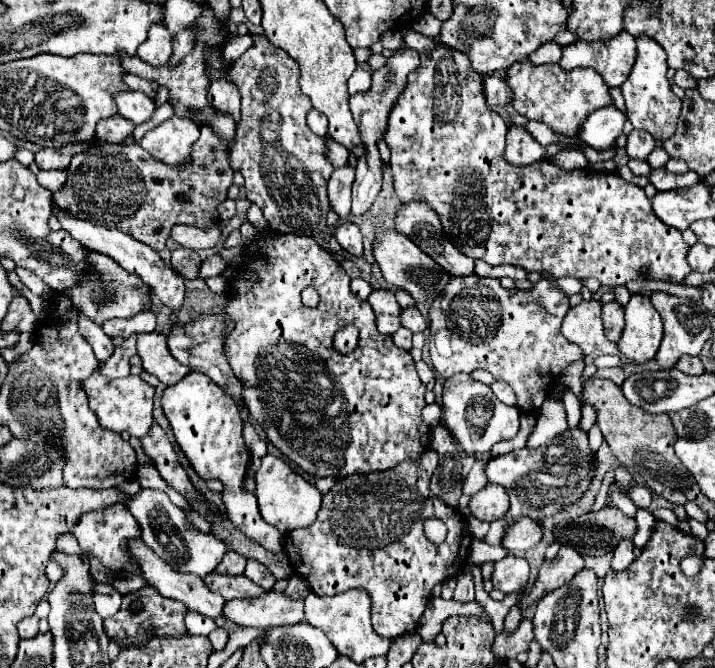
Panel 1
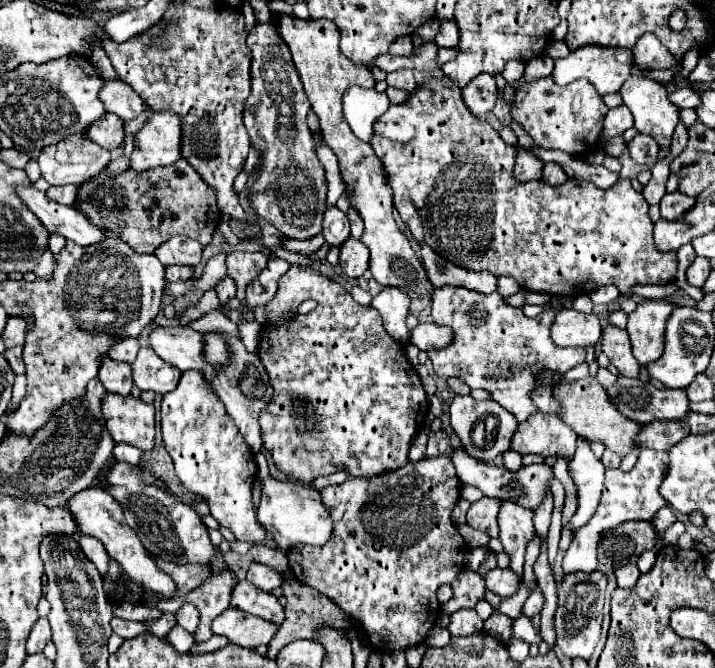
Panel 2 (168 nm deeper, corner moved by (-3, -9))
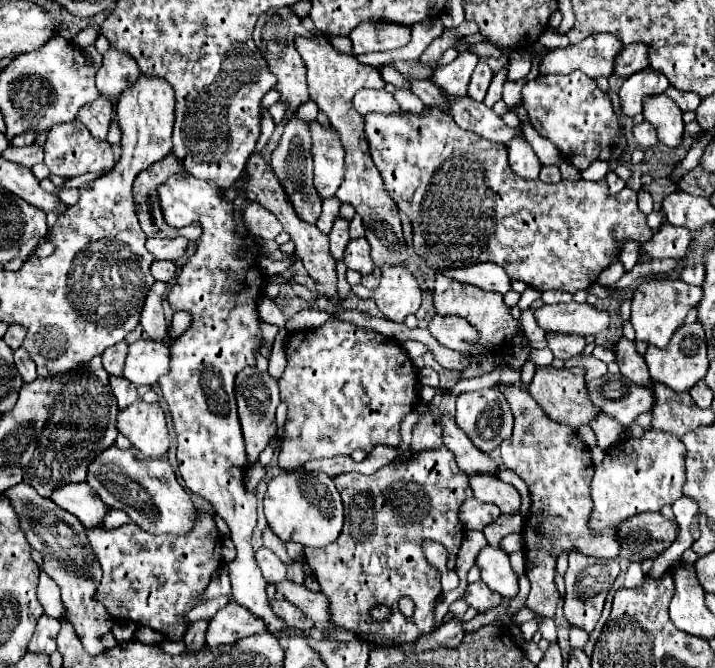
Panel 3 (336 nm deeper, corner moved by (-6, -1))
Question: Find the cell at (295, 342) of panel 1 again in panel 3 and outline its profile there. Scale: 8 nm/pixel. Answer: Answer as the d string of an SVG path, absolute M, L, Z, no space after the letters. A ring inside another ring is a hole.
M330 317L322 327L288 333L286 359L288 365L278 379L280 397L288 405L286 431L278 453L278 465L282 469L292 471L310 459L350 455L356 449L370 453L376 445L400 445L400 421L420 403L420 377L396 339Z

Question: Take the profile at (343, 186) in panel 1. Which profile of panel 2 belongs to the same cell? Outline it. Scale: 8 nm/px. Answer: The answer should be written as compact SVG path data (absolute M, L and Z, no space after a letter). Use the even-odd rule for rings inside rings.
M329 207L323 219L323 235L329 247L341 247L349 239L349 221L343 211Z

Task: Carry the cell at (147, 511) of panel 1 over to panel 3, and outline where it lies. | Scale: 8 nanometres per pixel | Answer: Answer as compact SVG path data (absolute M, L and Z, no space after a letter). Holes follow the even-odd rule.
M112 445L112 449L102 451L90 463L86 483L100 495L106 505L128 513L128 517L146 529L146 533L186 535L198 521L198 509L194 507L190 493L178 483L176 471L166 459L146 461L130 449L124 451Z

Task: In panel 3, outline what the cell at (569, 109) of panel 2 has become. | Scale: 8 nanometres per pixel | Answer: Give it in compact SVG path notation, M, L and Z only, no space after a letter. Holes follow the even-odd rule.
M574 71L568 75L538 75L522 87L522 103L530 115L532 127L542 137L552 141L580 171L598 157L608 157L608 161L618 159L626 147L626 139L618 117L614 115L610 97L584 73Z

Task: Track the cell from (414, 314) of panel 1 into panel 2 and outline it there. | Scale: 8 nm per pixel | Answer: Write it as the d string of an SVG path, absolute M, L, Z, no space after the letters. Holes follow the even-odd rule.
M419 323L411 333L411 343L421 351L441 349L453 343L453 331L437 323Z

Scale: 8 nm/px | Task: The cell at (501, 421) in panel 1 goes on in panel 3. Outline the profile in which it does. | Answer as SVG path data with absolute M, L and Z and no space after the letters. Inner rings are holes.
M482 389L482 391L472 391L472 393L460 393L458 401L456 401L454 421L458 423L460 429L466 431L466 435L472 439L472 443L478 449L482 449L484 453L494 451L506 437L510 437L512 423L514 423L506 397L502 397L502 393L496 391L496 389Z

